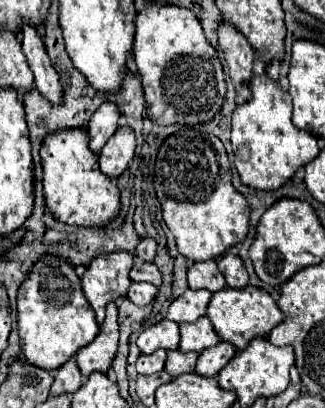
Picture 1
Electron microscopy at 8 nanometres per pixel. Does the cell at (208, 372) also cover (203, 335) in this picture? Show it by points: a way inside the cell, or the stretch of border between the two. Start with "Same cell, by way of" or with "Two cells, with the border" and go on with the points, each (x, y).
Two cells, with the border (198, 355), (201, 352), (208, 351), (209, 348), (215, 347), (220, 341)

